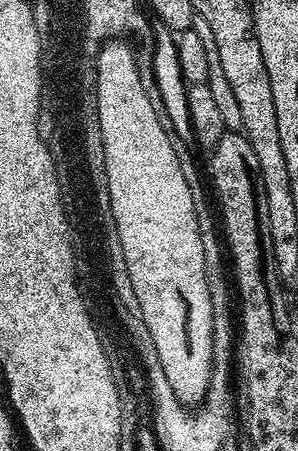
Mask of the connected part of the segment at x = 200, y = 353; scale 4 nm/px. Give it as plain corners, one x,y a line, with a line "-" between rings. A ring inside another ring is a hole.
114,38
102,45
98,56
95,94
100,100
100,130
112,218
119,232
128,278
132,278
132,288
136,290
142,317
150,320
148,334
154,336
156,351
168,381
182,404
198,406
203,403
216,372
214,307
206,281
204,242
200,242
200,226
196,222
192,190
188,190
188,181
184,179
182,160
176,158
176,150
172,150
170,141
171,133
160,126
160,118
156,118
155,105
150,101
147,85
142,84
145,84
144,78
138,72
133,47
125,39

